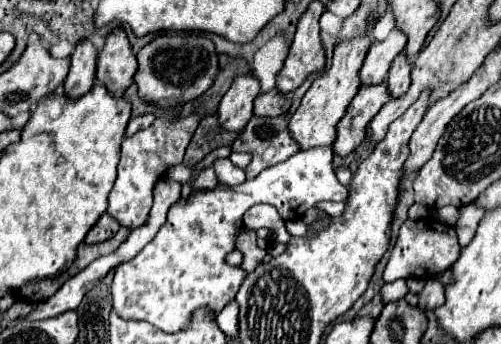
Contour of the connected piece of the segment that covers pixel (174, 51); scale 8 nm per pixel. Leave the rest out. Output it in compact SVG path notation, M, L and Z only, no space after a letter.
M158 35L138 51L138 71L134 81L138 95L160 107L176 107L200 97L216 79L218 57L214 43L206 35Z

